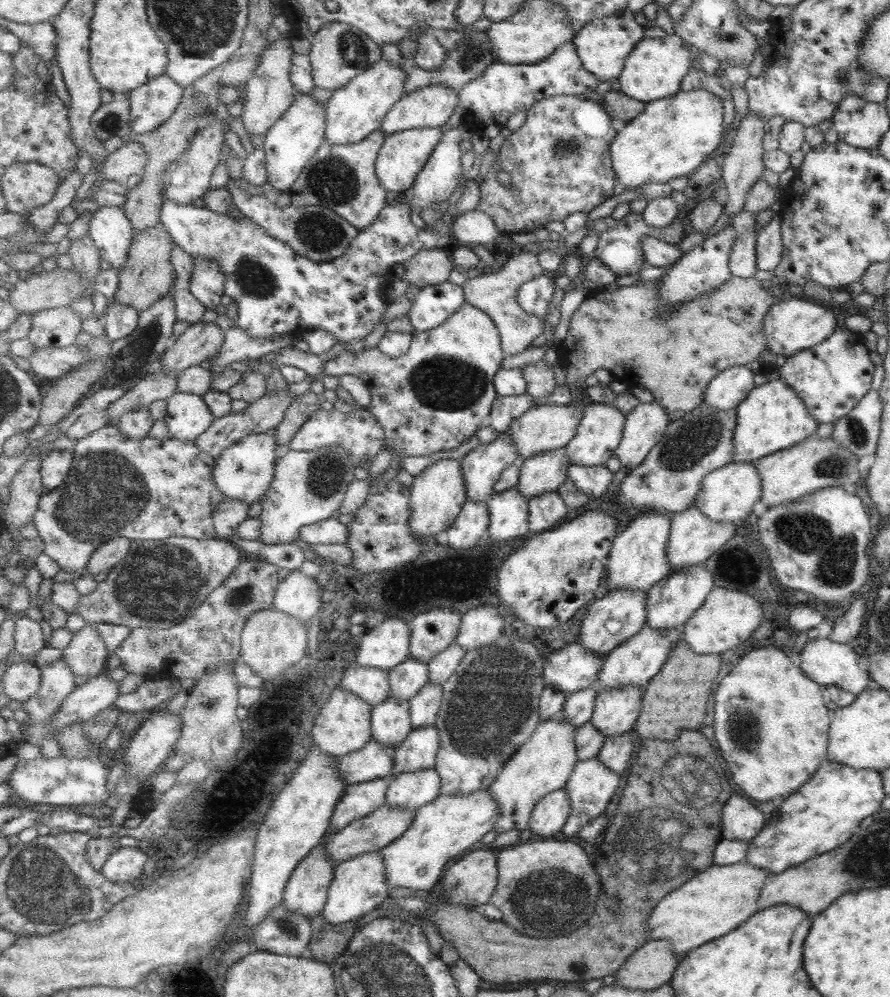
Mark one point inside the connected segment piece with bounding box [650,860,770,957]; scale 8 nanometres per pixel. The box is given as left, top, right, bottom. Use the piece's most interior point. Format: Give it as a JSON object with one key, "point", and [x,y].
{"point":[714,903]}

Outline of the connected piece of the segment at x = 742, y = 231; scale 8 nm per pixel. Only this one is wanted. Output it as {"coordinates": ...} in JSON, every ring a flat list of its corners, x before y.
{"coordinates":[[744,210,731,218,731,226,737,230,737,239,729,256,731,276,752,278,758,269,755,246,760,227,757,225,755,215]]}

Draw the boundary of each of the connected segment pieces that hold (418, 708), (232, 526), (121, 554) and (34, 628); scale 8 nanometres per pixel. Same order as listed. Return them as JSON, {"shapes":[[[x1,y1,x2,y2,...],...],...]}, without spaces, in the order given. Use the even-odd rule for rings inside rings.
{"shapes":[[[431,683,422,692,412,698,409,703,411,704,416,729,437,723,443,705,444,695,443,686]],[[239,500,224,501,215,512,215,528,218,539,230,540,240,524,250,516,250,505]],[[125,537,109,541,92,557,89,572,91,576,107,573,110,574,117,564,128,558,131,550,131,540]],[[26,615,16,616,15,640,17,651,24,656,24,662,37,662,37,654,46,646,46,634,42,624]]]}

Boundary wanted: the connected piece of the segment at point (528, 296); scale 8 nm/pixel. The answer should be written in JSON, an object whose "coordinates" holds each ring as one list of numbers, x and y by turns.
{"coordinates":[[552,273,536,277,521,286,518,302,530,313,545,319,556,294,555,276]]}

